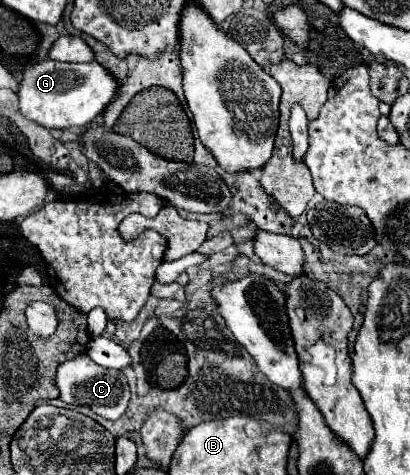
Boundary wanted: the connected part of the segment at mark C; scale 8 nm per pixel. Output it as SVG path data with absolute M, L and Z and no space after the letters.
M77 355L59 365L55 383L59 387L59 399L67 405L85 405L105 419L119 419L129 405L129 383L123 371L105 369L89 359L89 355Z

